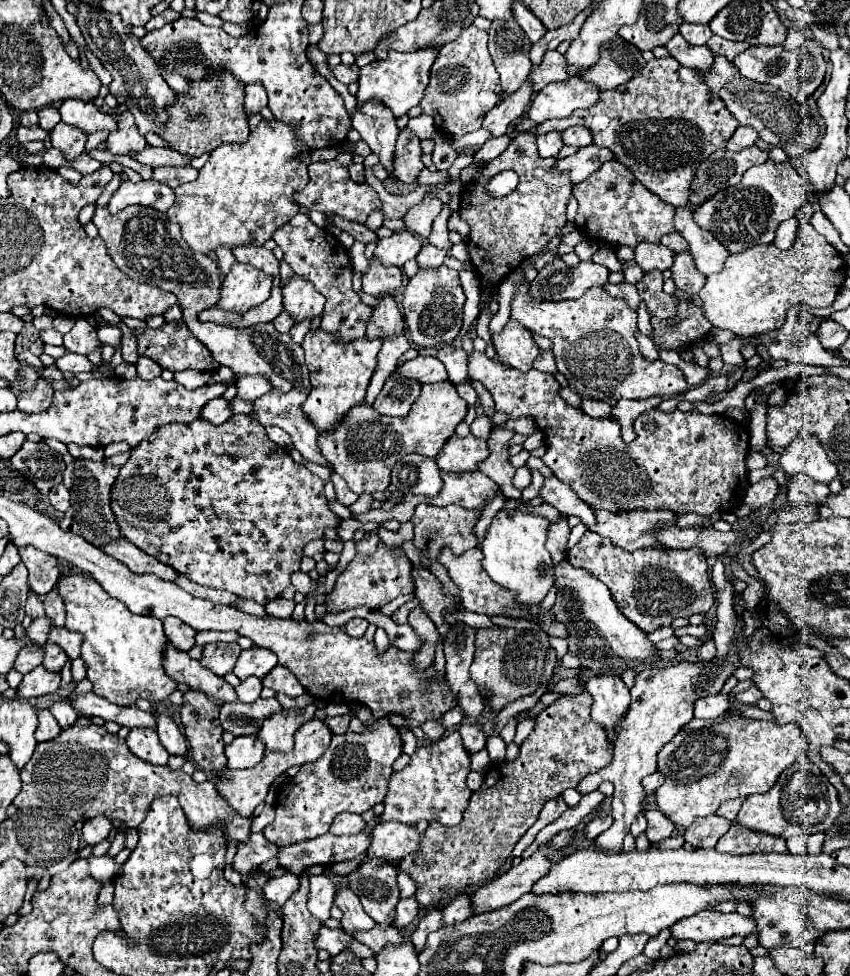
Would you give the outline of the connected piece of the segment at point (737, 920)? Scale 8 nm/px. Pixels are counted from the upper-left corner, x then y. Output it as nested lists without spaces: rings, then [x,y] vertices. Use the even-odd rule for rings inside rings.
[[[716,910],[698,912],[688,920],[680,920],[680,924],[674,924],[670,932],[674,940],[694,940],[694,942],[712,942],[730,938],[734,934],[740,934],[744,938],[760,934],[756,928],[756,920],[752,916],[742,916],[738,912],[722,914]]]

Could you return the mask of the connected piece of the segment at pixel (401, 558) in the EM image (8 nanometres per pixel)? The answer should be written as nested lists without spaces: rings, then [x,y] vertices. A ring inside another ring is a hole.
[[[382,544],[372,556],[354,556],[354,560],[338,576],[334,590],[326,596],[326,612],[344,612],[356,606],[380,610],[384,604],[392,602],[396,596],[414,592],[410,570],[412,570],[412,562],[404,554],[392,554]]]

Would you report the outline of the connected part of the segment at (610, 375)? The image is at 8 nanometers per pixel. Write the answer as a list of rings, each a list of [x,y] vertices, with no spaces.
[[[526,280],[518,286],[512,300],[512,318],[530,332],[542,334],[552,342],[558,372],[568,378],[570,388],[582,398],[612,404],[622,398],[672,398],[688,390],[688,382],[678,366],[666,364],[660,358],[650,362],[642,356],[636,340],[638,314],[626,304],[626,300],[610,296],[604,288],[588,288],[588,292],[578,300],[540,302],[526,296],[528,286]]]

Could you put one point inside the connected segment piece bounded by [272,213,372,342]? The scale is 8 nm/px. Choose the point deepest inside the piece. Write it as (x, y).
(313, 252)

